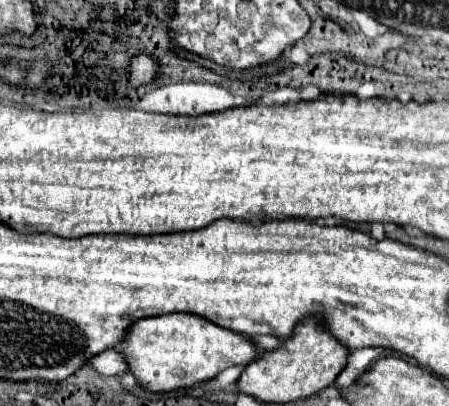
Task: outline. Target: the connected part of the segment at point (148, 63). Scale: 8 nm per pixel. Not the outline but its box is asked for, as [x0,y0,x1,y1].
[128,52,162,88]

